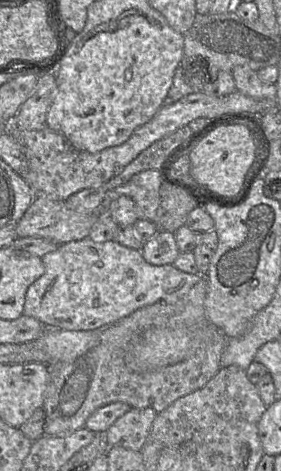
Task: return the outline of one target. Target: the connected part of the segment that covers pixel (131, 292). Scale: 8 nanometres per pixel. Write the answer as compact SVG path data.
M89 237L58 245L58 248L41 257L44 274L27 289L23 314L41 322L45 328L85 331L105 328L127 317L134 311L157 302L176 303L201 279L200 274L189 274L172 264L151 265L140 250L131 249L115 240L102 243Z

